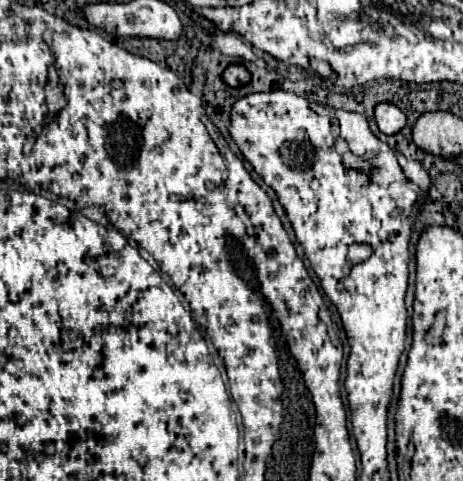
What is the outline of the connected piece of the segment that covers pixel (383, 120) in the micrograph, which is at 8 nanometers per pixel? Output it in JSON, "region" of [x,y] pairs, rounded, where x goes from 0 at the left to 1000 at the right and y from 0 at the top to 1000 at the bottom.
{"region":[[[821,212],[812,220],[812,254],[829,279],[855,279],[877,262],[877,241],[860,220],[842,212]]]}

